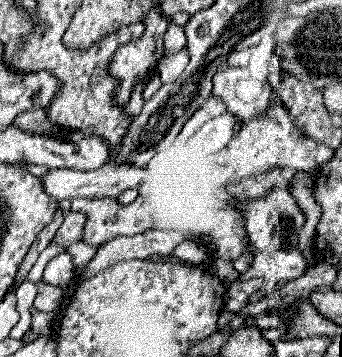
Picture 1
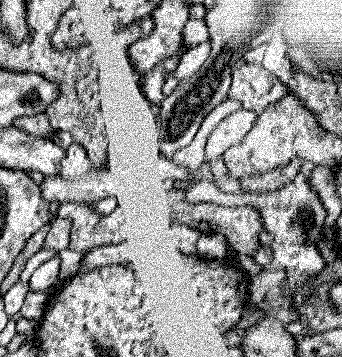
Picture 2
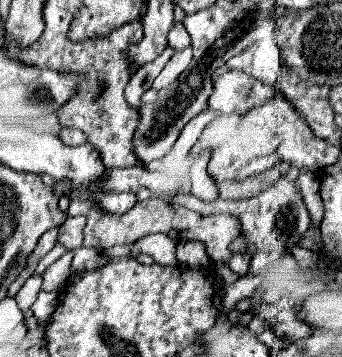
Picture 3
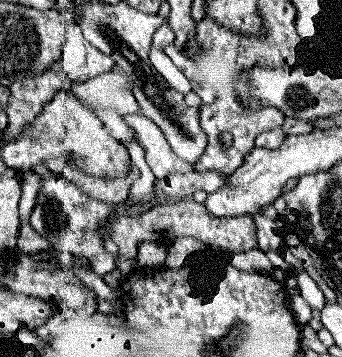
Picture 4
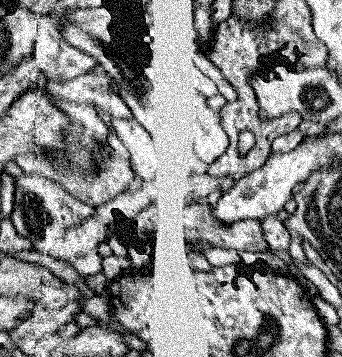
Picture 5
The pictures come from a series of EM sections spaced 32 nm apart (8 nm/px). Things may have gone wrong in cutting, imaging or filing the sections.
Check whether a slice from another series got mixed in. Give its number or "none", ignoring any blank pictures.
none

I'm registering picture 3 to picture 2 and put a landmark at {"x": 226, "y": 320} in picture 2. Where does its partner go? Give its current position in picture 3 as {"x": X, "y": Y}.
{"x": 200, "y": 329}

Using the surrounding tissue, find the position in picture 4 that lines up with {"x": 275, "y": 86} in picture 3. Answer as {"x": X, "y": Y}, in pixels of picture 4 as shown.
{"x": 66, "y": 86}

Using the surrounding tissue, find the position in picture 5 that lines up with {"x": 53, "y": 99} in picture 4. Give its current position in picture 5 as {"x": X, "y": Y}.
{"x": 23, "y": 100}

